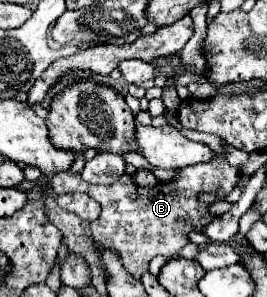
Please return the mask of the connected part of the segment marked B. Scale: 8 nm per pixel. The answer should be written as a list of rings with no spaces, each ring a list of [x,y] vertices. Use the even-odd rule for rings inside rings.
[[[217,156],[213,162],[195,166],[195,168],[183,168],[179,170],[179,178],[173,182],[159,182],[153,188],[141,188],[133,182],[131,176],[123,176],[113,186],[101,186],[101,184],[87,184],[79,174],[71,172],[59,172],[51,180],[53,194],[65,194],[65,192],[85,192],[91,198],[95,198],[101,204],[101,214],[95,222],[90,223],[92,238],[97,244],[115,250],[121,256],[121,262],[125,262],[125,268],[135,276],[141,278],[147,268],[149,260],[157,256],[159,252],[167,258],[177,258],[177,252],[189,242],[187,234],[191,230],[201,232],[203,226],[207,226],[213,216],[207,214],[207,206],[197,200],[199,192],[215,192],[217,196],[227,196],[239,180],[239,172],[231,168],[221,156]]]

